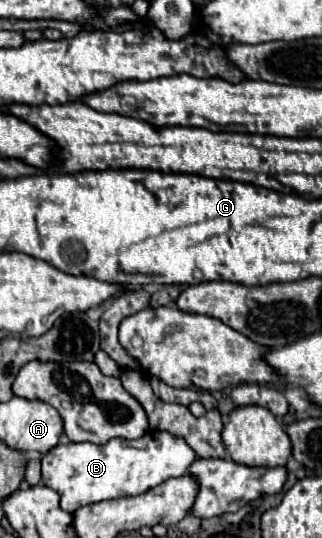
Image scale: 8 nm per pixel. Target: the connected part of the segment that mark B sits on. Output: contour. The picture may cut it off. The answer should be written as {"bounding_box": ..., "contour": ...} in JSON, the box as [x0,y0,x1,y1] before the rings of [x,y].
{"bounding_box":[41,430,195,512],"contour":[[[151,430],[137,440],[115,438],[105,444],[67,444],[55,446],[47,456],[41,458],[43,478],[41,482],[61,496],[61,508],[75,512],[81,506],[121,498],[121,496],[139,496],[167,478],[183,476],[189,466],[195,462],[195,452],[191,446],[165,430]]]}

